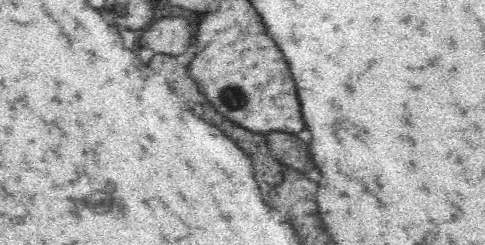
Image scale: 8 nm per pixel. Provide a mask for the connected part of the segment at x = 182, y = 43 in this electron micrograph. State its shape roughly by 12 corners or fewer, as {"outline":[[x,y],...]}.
{"outline":[[161,18],[139,44],[157,54],[185,54],[191,46],[189,22]]}

